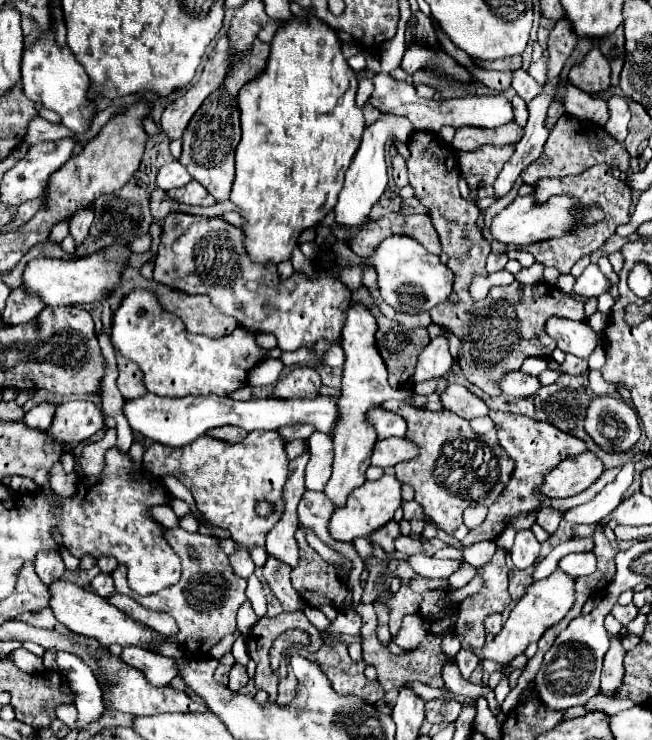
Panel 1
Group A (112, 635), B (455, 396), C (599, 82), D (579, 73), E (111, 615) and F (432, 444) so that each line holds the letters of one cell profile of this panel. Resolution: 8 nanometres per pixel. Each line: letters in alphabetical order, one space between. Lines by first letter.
A E
B
C D
F

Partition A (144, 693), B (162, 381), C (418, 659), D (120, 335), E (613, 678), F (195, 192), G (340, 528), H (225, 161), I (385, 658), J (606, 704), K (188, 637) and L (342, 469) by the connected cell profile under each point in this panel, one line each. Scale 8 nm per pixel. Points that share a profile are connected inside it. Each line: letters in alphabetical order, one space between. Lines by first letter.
A
B D
C I
E
F
G
H
J
K
L

